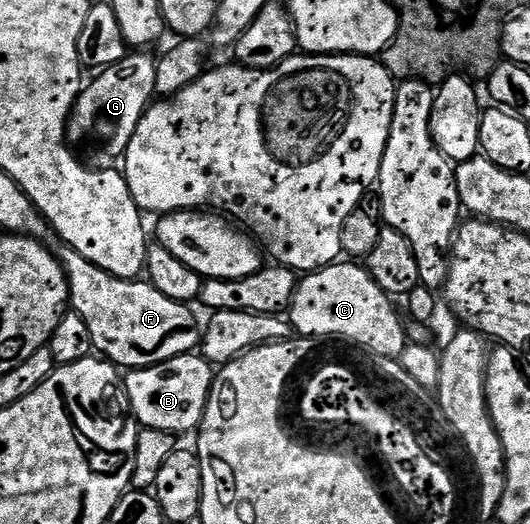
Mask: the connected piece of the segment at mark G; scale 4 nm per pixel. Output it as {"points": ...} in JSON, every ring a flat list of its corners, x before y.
{"points":[[132,51,116,65,109,69,101,69,95,74,92,82,85,84,80,91,80,97,72,109,68,119,66,137,69,142,84,141,87,137,101,137,108,141,108,149,116,155,122,155,134,139,134,131,148,106,153,104,157,96,156,70,157,58,151,57,148,51]]}

